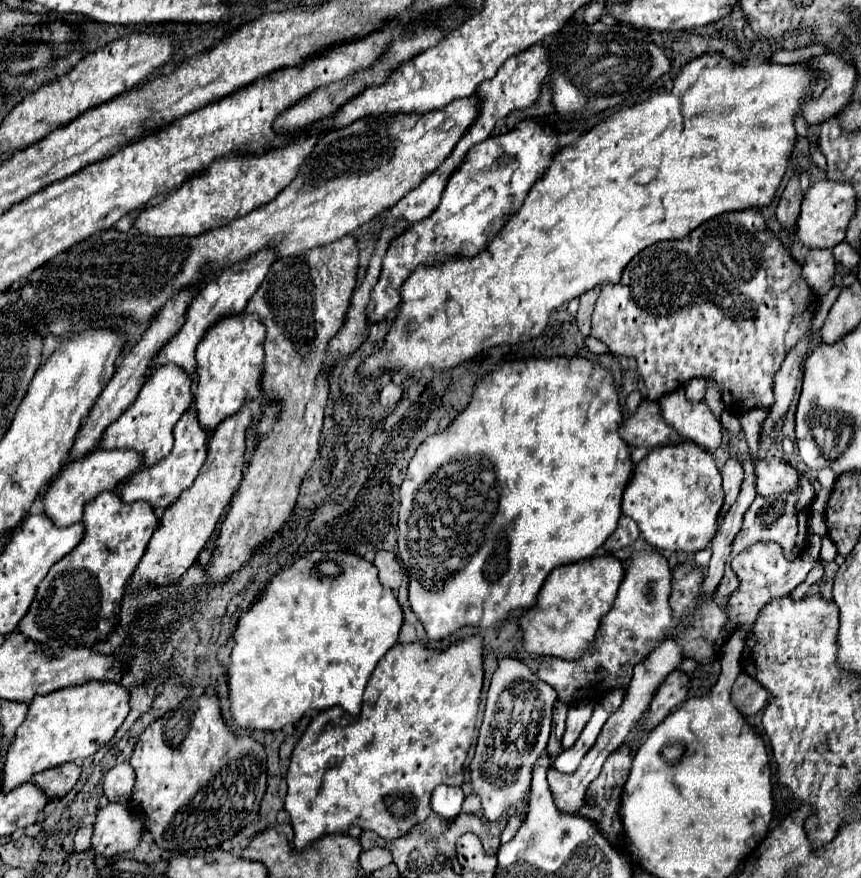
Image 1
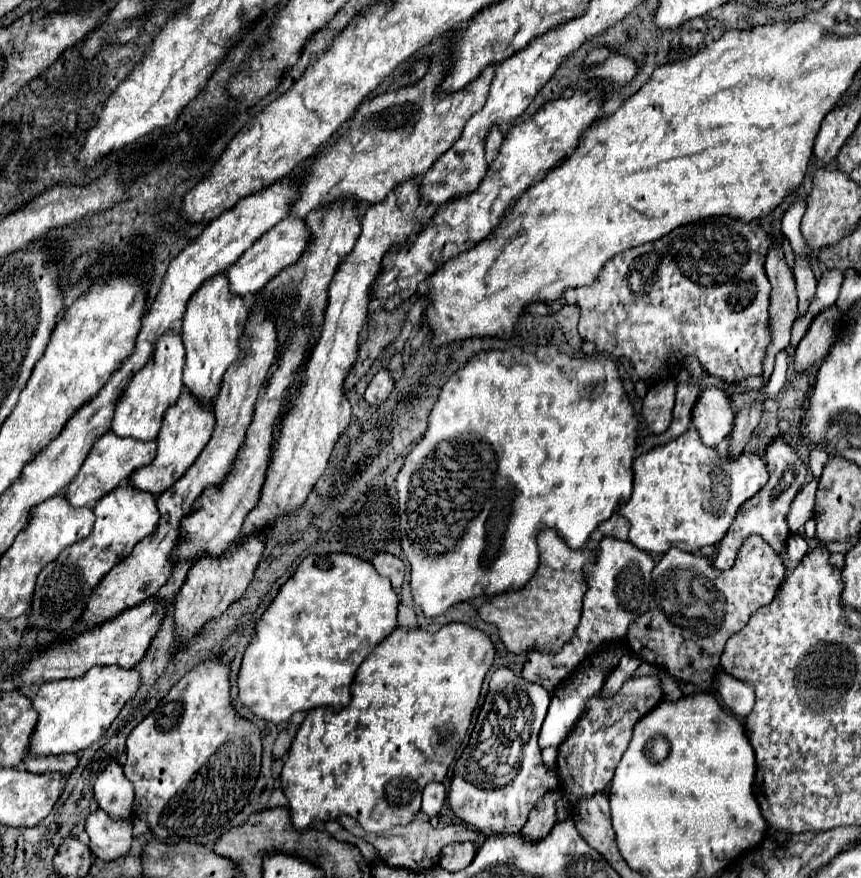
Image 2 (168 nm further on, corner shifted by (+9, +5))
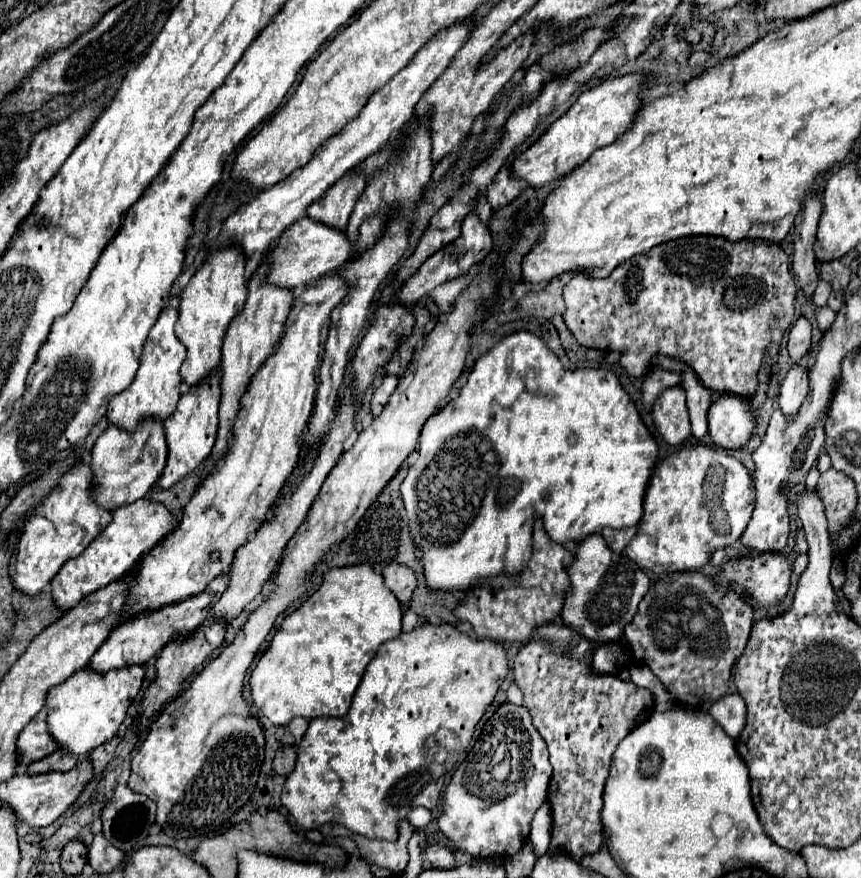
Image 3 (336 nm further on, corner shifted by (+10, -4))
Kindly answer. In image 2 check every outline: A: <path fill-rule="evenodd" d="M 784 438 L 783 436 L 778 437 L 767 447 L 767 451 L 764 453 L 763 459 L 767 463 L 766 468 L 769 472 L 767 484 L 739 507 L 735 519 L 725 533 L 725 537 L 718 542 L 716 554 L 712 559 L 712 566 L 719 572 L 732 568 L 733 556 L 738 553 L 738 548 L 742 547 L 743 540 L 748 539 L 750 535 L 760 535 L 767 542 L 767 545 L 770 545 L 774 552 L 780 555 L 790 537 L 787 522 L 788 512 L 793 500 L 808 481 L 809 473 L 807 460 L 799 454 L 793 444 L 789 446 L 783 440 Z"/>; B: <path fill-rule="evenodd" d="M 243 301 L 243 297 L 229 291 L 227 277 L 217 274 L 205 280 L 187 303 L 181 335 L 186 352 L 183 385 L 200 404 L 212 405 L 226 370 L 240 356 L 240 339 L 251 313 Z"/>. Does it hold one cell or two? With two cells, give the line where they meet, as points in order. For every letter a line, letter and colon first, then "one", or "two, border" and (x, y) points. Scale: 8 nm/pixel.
A: one
B: one

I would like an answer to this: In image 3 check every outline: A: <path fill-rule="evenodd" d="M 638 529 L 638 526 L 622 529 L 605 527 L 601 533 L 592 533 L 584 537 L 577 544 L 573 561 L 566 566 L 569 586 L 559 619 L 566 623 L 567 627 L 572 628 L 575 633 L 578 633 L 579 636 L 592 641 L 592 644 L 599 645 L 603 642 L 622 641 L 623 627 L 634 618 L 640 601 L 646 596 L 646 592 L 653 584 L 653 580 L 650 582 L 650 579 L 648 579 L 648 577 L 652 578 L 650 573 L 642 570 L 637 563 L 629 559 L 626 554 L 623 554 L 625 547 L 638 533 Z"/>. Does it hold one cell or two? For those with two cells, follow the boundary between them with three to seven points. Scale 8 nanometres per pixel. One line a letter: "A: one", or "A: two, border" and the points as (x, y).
A: two, border (601, 533), (603, 540), (612, 550), (618, 553), (622, 552)

